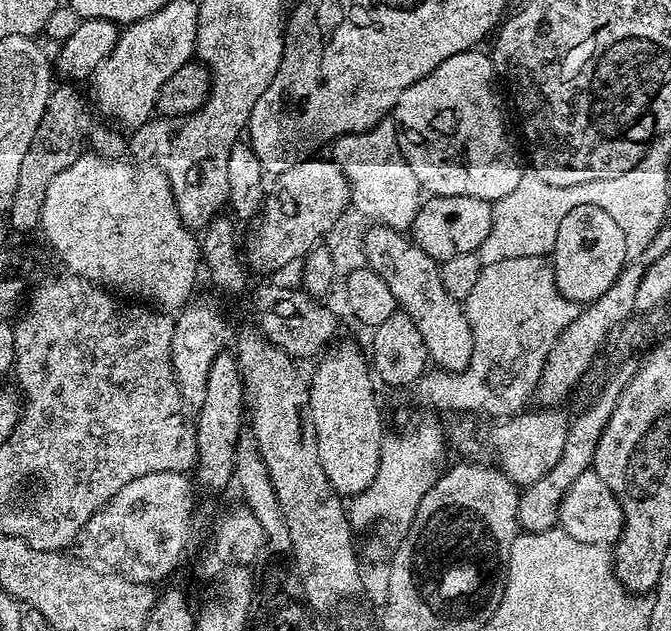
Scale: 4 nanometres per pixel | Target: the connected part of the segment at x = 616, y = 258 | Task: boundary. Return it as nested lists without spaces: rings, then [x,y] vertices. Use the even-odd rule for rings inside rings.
[[[578,206],[578,210],[570,210],[570,214],[562,218],[562,226],[558,226],[550,253],[556,289],[577,306],[590,304],[606,294],[629,260],[626,238],[618,222],[614,222],[606,210],[598,210],[598,206]]]

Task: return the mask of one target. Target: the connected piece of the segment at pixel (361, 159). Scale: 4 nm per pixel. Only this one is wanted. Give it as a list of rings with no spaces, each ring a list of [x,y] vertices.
[[[385,118],[366,132],[350,132],[347,136],[337,136],[331,141],[331,159],[344,172],[352,187],[353,209],[357,208],[364,216],[369,216],[377,225],[399,230],[411,229],[420,213],[422,189],[414,170],[400,153],[400,143],[396,137],[395,119]]]

